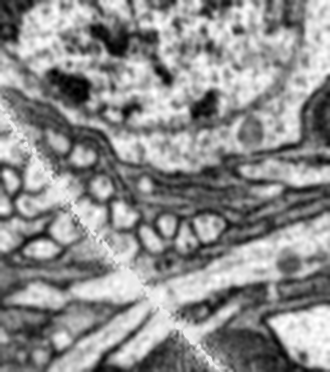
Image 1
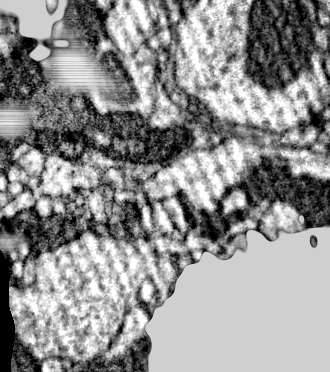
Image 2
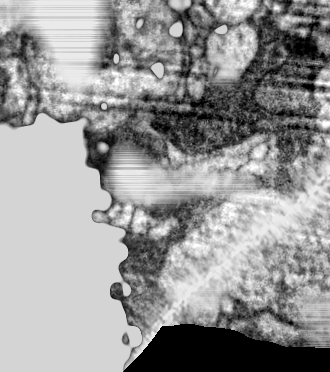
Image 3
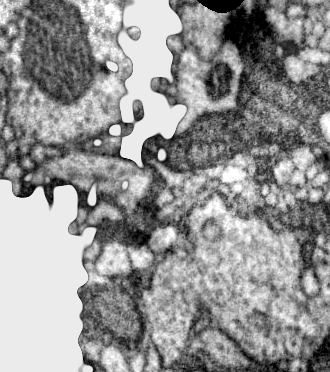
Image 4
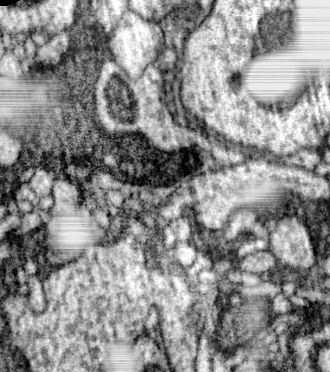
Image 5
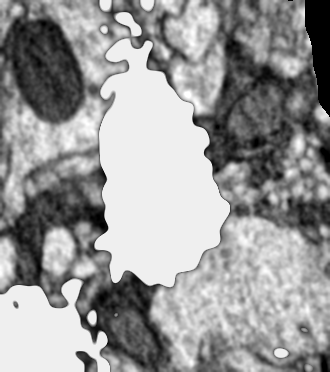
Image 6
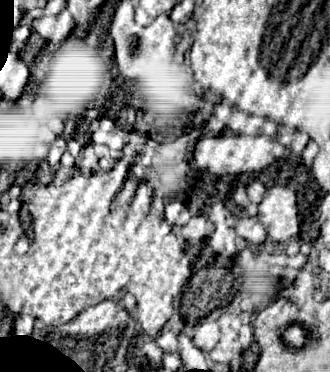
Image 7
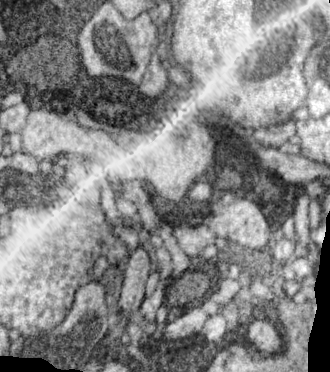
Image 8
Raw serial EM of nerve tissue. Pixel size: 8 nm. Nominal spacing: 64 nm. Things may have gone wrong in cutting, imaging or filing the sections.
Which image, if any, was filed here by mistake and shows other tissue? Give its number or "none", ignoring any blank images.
1

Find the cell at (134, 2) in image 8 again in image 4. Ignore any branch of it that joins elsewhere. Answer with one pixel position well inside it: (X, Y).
(204, 25)

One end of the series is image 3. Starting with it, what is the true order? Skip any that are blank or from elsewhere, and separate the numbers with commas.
3, 6, 7, 4, 5, 2, 8

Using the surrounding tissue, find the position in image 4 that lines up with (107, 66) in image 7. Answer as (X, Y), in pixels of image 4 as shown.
(242, 103)

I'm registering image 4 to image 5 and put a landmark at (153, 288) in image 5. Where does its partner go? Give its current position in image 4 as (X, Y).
(197, 270)

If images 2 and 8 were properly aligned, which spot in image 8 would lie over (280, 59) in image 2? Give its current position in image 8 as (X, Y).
(258, 53)

